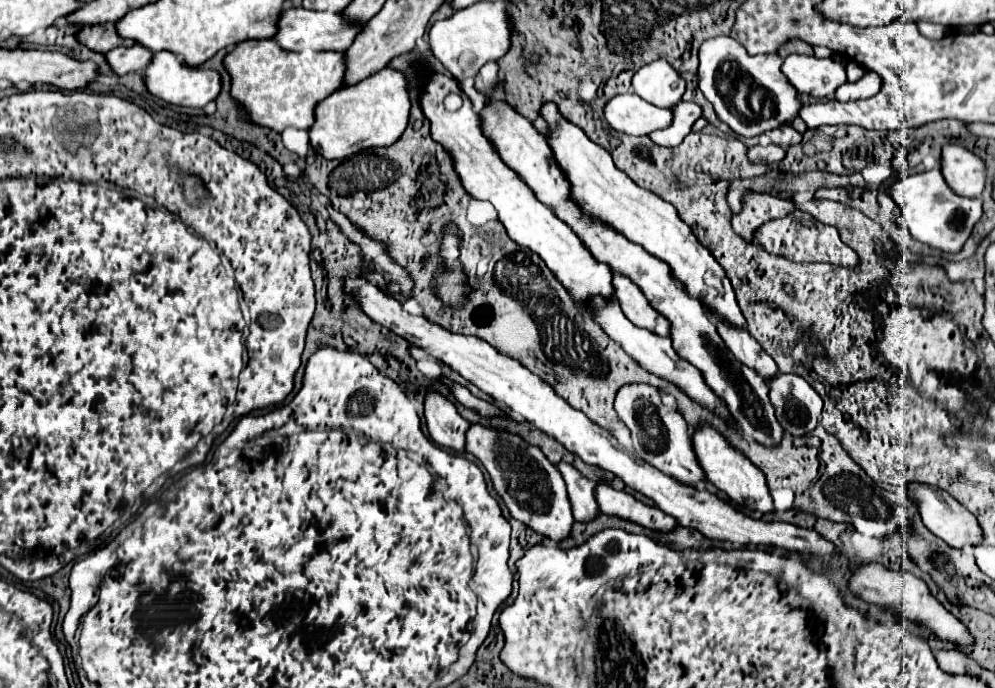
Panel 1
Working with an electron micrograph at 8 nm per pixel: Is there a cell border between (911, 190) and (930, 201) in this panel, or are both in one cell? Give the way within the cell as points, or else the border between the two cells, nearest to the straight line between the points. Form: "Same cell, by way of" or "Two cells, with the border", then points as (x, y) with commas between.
Same cell, by way of (917, 201)

